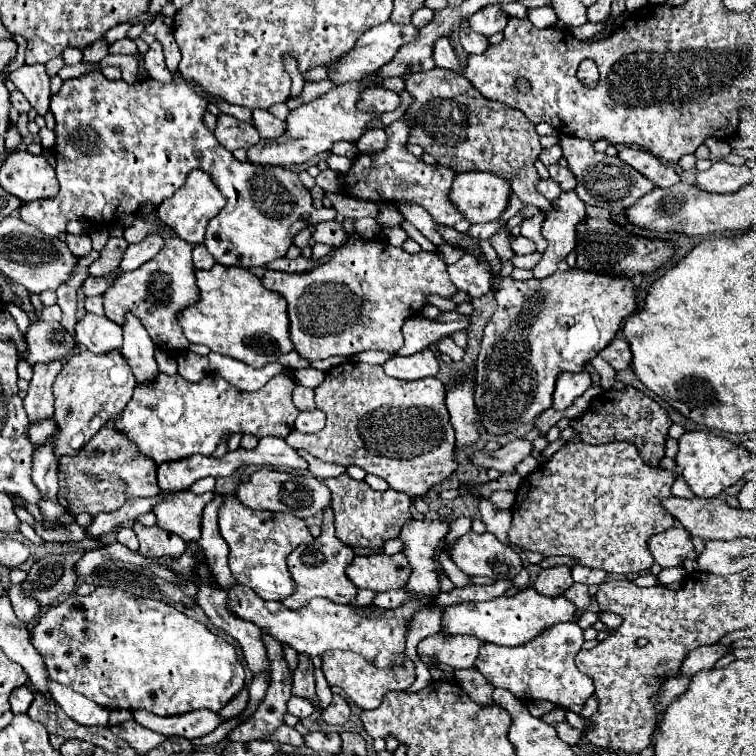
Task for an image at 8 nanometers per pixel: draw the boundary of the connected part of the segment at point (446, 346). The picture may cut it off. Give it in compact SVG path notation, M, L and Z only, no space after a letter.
M443 338L443 340L439 342L439 352L441 352L441 354L451 356L451 360L453 360L453 362L459 362L459 360L463 358L463 354L465 354L465 350L463 350L463 348L459 348L451 338Z

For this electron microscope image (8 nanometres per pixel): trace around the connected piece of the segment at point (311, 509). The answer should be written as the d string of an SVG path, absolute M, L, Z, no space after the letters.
M261 468L251 474L249 482L243 482L235 498L251 508L251 510L271 510L271 512L289 512L299 518L309 518L317 512L321 512L325 506L331 504L331 494L327 492L327 486L319 482L313 476L293 476L293 474L283 474L271 468Z

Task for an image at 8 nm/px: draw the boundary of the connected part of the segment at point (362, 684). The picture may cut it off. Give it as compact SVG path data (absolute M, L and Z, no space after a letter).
M331 650L331 652L323 652L321 656L323 664L321 670L329 682L329 686L339 686L347 692L347 696L363 710L373 710L381 704L383 696L391 690L407 690L411 688L411 684L415 681L415 665L405 658L405 662L401 666L395 668L375 668L371 666L365 658L354 653L343 652L343 650Z

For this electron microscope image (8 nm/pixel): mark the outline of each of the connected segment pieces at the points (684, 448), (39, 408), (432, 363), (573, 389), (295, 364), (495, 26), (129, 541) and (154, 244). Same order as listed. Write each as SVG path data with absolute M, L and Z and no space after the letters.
M685 432L679 438L679 452L675 456L679 474L691 488L691 492L699 498L719 496L725 488L739 482L753 466L749 460L749 452L743 444L735 444L727 438L719 438L711 432Z
M59 360L33 366L33 380L29 382L27 398L23 400L31 422L53 416L53 390L51 388L61 368L63 368L63 362Z
M423 350L411 356L395 356L383 364L385 374L401 380L419 380L427 376L435 376L439 370L439 362L431 350Z
M561 372L555 382L555 392L553 392L553 408L555 410L565 410L573 404L575 398L579 398L587 388L591 386L589 374L583 372Z
M294 351L288 354L281 354L278 357L278 362L282 366L294 370L301 369L301 368L308 368L310 366L310 363L307 360L301 358L301 356L299 356L299 354L297 354Z
M491 4L481 8L479 12L475 12L467 22L471 26L471 30L483 34L483 36L491 36L495 32L503 32L503 28L507 26L509 16L501 10L499 4Z
M119 528L119 532L115 534L115 540L117 540L119 544L127 546L129 550L137 550L137 548L139 548L139 544L137 544L137 540L135 540L135 532L133 532L131 528Z
M147 236L143 242L139 244L129 244L123 258L121 258L121 264L119 268L123 272L129 272L129 270L135 270L139 268L141 264L149 262L163 246L163 238L161 236Z

